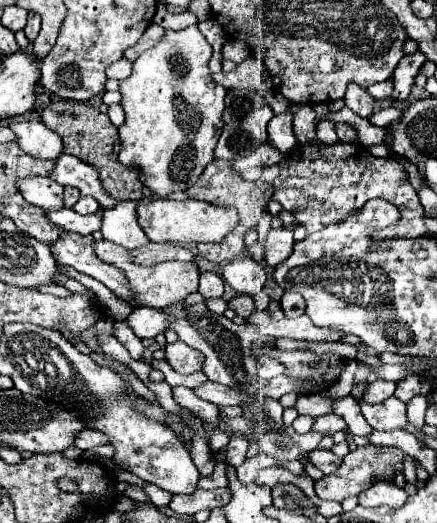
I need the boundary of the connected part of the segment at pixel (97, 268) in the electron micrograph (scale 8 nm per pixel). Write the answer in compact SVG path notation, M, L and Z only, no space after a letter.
M61 231L57 241L51 243L51 253L59 267L71 267L79 273L85 273L105 287L109 287L119 297L131 297L133 293L127 287L127 281L119 269L107 265L97 259L93 253L93 237L91 235L77 235L69 231Z

